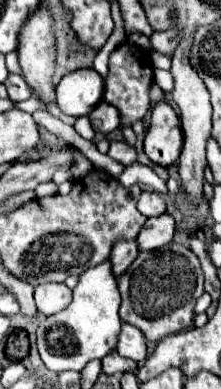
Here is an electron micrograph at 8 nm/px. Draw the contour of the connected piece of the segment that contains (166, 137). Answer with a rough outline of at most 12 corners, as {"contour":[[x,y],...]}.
{"contour":[[159,100],[145,136],[145,154],[167,168],[181,154],[181,124]]}

